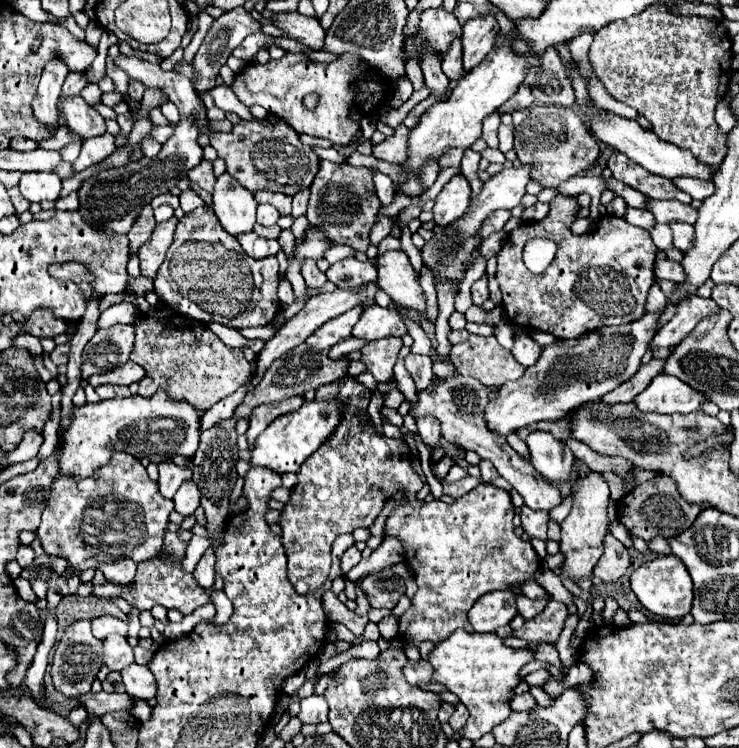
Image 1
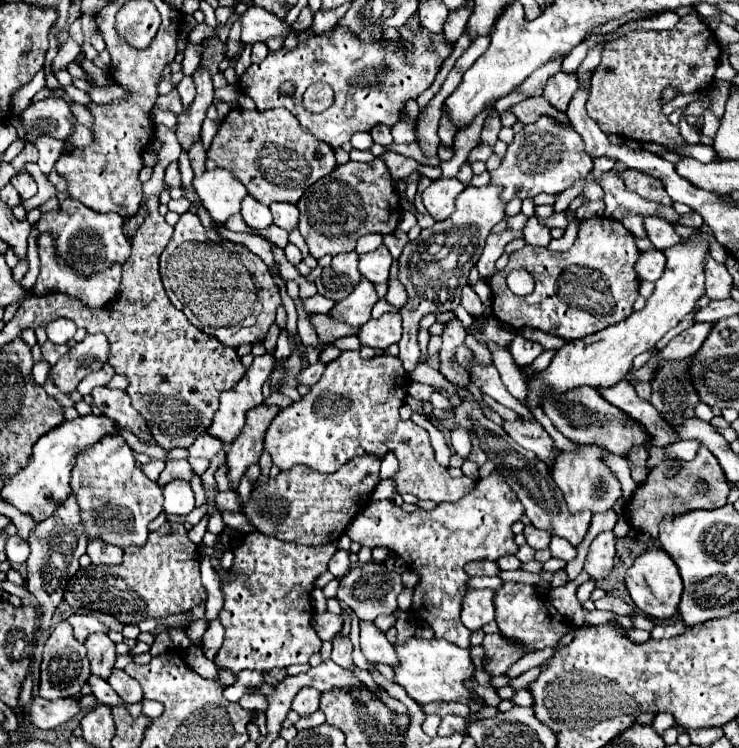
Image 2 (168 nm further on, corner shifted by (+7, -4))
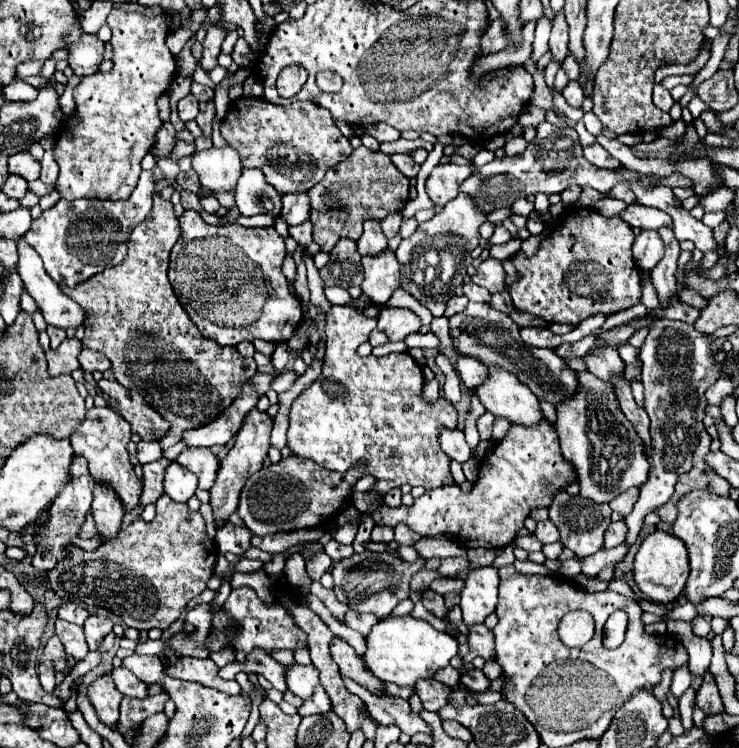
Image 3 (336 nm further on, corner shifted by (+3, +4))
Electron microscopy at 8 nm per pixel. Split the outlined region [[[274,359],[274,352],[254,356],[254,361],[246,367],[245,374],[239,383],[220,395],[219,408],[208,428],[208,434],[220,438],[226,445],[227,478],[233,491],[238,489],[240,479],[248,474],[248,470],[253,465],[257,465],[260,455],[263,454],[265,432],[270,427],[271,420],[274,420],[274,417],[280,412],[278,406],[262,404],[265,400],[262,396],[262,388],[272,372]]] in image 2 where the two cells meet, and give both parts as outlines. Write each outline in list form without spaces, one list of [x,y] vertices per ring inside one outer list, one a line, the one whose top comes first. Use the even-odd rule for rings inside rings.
[[[266,352],[261,356],[254,356],[254,361],[250,366],[246,367],[245,374],[239,380],[239,383],[223,392],[223,395],[220,395],[219,408],[217,408],[210,428],[208,428],[208,434],[220,438],[226,446],[236,440],[242,428],[244,428],[247,412],[252,408],[256,408],[256,406],[260,406],[265,400],[264,396],[262,396],[262,388],[272,372],[272,367],[275,363],[274,359],[274,352]]]
[[[260,404],[247,412],[245,425],[242,431],[228,446],[226,446],[227,478],[231,490],[236,491],[240,479],[248,474],[253,465],[257,465],[260,455],[263,454],[263,441],[271,420],[278,415],[278,406]]]

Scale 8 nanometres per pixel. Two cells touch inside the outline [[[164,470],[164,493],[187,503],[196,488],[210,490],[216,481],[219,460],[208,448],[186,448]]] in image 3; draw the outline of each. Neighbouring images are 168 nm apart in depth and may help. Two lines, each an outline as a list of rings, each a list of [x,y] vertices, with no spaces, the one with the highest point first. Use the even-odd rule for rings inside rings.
[[[186,448],[176,458],[183,468],[197,476],[197,487],[202,490],[210,490],[216,481],[219,469],[219,460],[208,448]]]
[[[172,460],[164,470],[164,493],[175,502],[187,503],[194,496],[197,476]]]

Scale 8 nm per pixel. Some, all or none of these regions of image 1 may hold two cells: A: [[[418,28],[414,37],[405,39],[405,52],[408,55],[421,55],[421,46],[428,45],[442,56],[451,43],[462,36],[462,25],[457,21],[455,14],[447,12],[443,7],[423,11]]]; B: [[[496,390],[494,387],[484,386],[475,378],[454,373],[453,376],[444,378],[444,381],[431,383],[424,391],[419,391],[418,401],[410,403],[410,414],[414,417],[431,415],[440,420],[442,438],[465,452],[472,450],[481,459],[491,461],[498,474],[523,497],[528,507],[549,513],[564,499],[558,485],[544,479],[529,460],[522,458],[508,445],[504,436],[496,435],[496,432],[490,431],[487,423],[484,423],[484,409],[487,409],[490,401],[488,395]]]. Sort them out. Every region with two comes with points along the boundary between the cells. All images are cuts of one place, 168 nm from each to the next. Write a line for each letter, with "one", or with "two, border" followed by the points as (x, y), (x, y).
A: one
B: one

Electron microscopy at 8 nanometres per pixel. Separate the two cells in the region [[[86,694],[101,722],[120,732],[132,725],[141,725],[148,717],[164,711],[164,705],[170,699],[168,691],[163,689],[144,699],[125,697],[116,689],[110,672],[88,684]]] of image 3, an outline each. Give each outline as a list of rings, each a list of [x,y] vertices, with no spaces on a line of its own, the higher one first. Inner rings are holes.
[[[108,672],[88,684],[86,694],[101,722],[110,728],[116,728],[120,717],[120,704],[125,696],[116,689],[111,673]]]
[[[168,691],[149,695],[144,699],[125,697],[120,704],[120,717],[117,729],[122,732],[132,728],[132,725],[141,725],[148,717],[164,711],[166,701],[170,699]]]

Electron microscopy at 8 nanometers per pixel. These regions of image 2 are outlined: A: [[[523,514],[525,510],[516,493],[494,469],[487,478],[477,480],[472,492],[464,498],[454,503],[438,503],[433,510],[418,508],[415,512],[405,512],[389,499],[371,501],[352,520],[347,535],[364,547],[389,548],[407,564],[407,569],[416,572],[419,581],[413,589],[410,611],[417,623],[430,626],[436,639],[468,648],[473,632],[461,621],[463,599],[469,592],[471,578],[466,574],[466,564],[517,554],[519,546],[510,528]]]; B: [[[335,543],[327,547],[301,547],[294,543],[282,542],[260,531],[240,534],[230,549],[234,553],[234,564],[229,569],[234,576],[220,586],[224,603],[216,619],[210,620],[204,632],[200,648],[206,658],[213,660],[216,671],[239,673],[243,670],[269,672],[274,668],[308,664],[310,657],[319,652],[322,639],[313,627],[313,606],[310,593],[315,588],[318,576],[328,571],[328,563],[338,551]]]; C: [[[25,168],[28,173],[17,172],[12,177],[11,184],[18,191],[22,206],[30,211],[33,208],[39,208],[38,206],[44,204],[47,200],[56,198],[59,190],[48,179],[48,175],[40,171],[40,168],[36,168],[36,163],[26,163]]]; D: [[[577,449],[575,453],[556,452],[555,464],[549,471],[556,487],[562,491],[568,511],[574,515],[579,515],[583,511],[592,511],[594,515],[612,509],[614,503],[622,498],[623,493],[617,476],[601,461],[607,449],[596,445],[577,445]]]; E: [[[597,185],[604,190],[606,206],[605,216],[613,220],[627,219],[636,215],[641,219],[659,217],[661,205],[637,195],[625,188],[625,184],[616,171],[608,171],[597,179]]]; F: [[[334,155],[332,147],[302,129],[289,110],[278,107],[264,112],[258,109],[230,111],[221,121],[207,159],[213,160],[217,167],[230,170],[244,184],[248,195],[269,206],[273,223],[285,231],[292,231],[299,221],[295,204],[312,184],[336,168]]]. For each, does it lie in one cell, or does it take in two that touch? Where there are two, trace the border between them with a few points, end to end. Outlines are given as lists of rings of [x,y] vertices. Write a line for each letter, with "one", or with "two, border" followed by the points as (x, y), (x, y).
A: one
B: two, border (217, 616), (224, 633), (222, 642), (213, 659)
C: two, border (28, 173), (33, 177), (37, 191), (31, 198), (21, 201)
D: one
E: one
F: two, border (269, 205), (272, 201), (286, 201), (294, 205)

